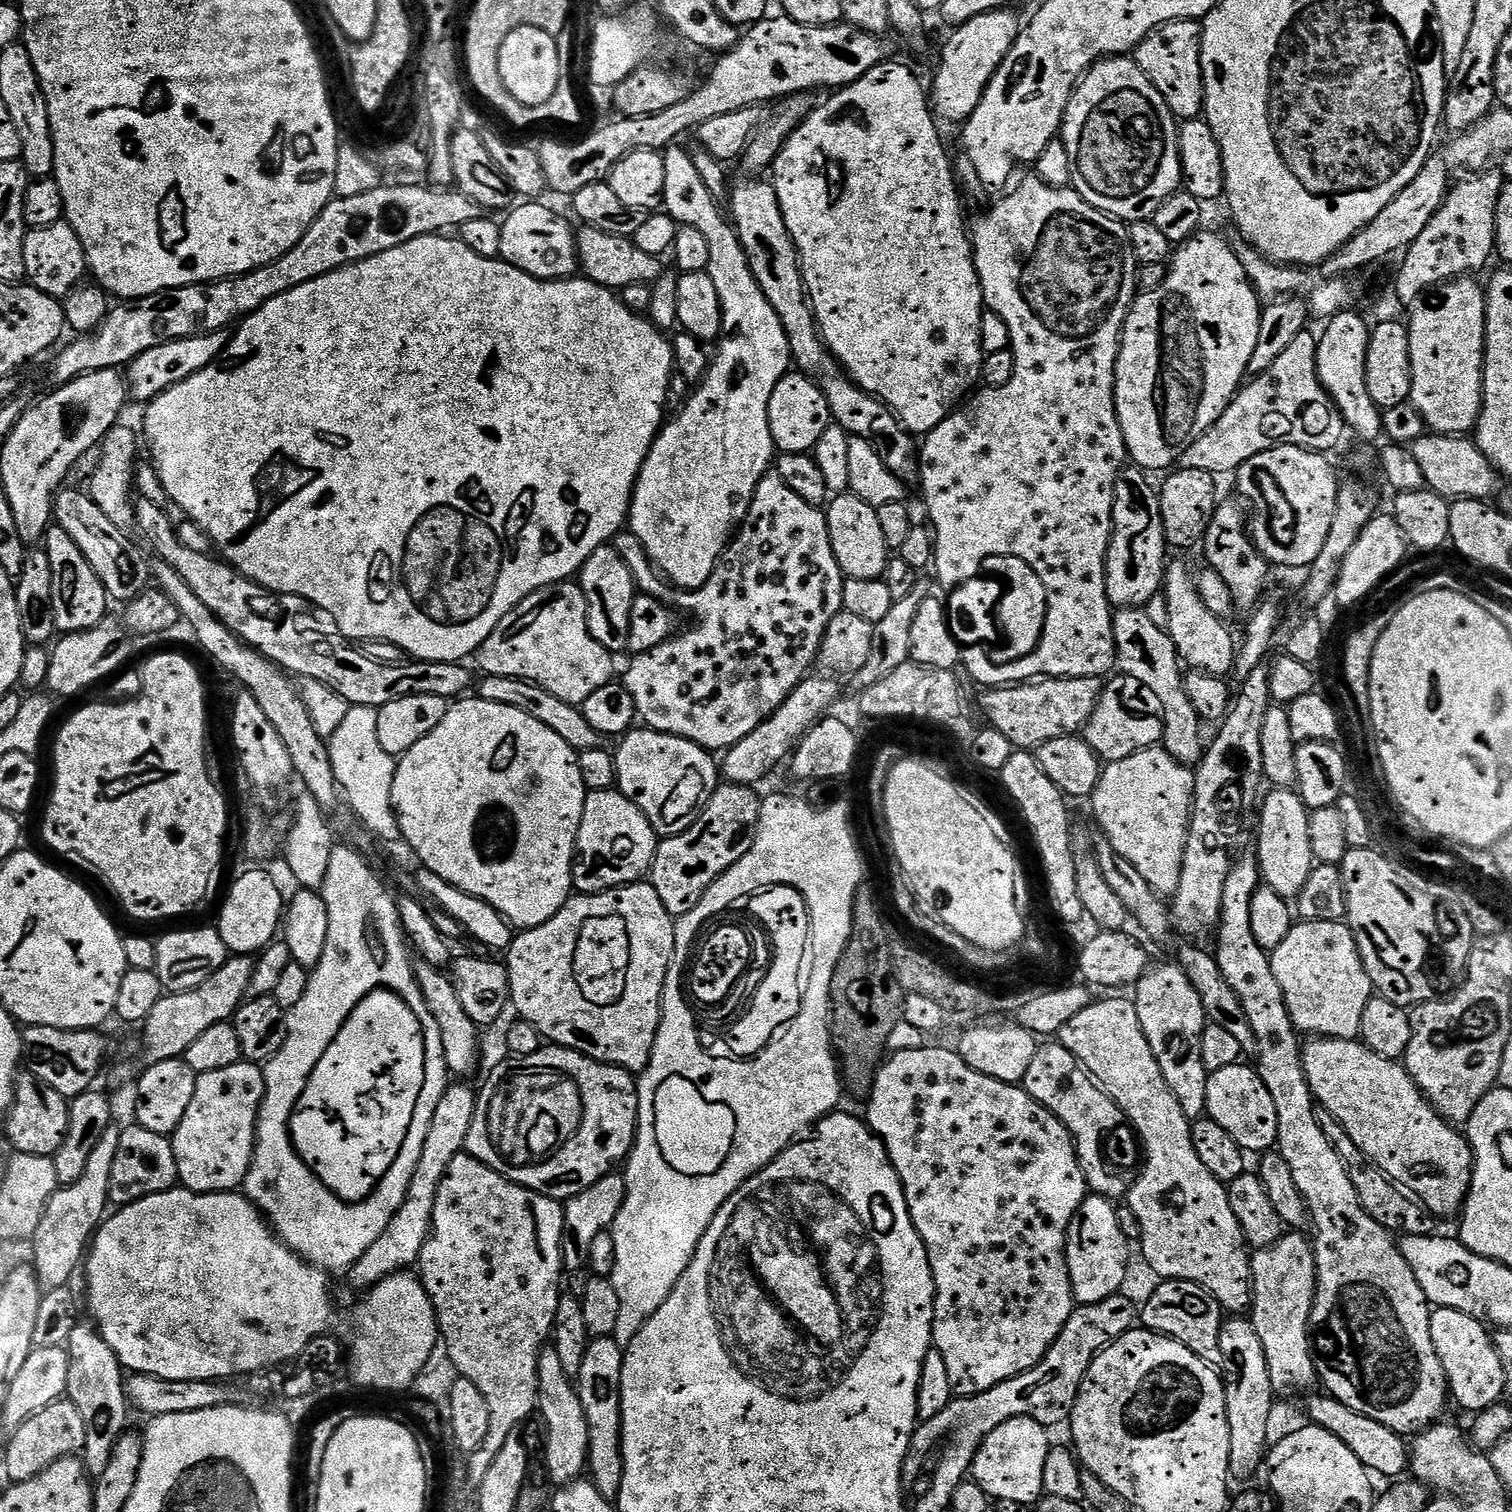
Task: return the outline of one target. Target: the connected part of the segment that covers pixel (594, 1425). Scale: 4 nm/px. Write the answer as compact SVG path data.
M595 1337L588 1345L582 1368L576 1377L577 1391L587 1420L588 1472L599 1492L611 1500L619 1497L624 1473L621 1454L621 1376L624 1353L615 1337Z

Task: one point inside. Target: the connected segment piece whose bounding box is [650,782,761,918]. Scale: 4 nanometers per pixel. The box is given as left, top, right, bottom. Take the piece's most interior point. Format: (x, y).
(685, 865)

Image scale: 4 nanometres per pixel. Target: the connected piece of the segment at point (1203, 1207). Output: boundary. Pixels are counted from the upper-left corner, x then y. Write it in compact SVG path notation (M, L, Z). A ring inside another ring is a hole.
M1097 999L1095 1002L1088 1004L1086 1010L1074 1014L1074 1018L1070 1018L1070 1022L1066 1022L1066 1026L1062 1026L1062 1030L1058 1034L1058 1043L1066 1050L1070 1050L1070 1054L1074 1054L1074 1058L1083 1066L1084 1071L1119 1106L1121 1113L1126 1117L1127 1123L1129 1120L1136 1127L1136 1132L1140 1135L1141 1142L1144 1143L1144 1152L1148 1155L1148 1161L1144 1164L1144 1173L1141 1171L1137 1175L1136 1182L1131 1185L1126 1197L1126 1204L1132 1207L1132 1212L1136 1215L1137 1222L1140 1223L1140 1248L1144 1251L1144 1260L1164 1280L1185 1280L1186 1282L1194 1282L1198 1286L1202 1286L1219 1302L1221 1309L1225 1313L1247 1313L1252 1307L1252 1262L1249 1249L1244 1242L1244 1235L1238 1226L1238 1218L1234 1218L1234 1210L1230 1210L1230 1198L1228 1197L1227 1187L1218 1178L1214 1178L1214 1174L1210 1174L1210 1170L1206 1170L1206 1166L1202 1166L1201 1160L1198 1159L1198 1154L1194 1151L1194 1142L1192 1141L1192 1124L1186 1113L1182 1110L1182 1106L1178 1106L1178 1098L1174 1098L1174 1094L1170 1090L1170 1086L1166 1082L1158 1062L1150 1050L1150 1042L1146 1042L1146 1034L1142 1034L1135 1003L1131 999L1099 1000Z

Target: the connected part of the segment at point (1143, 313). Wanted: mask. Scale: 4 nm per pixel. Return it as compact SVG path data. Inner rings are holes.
M1201 230L1192 236L1186 243L1179 245L1167 265L1167 276L1164 284L1152 292L1146 292L1135 297L1129 311L1128 319L1124 322L1124 331L1120 337L1120 353L1116 359L1116 413L1120 429L1124 435L1124 447L1131 463L1141 470L1148 468L1164 468L1168 470L1179 461L1181 454L1190 447L1226 410L1226 406L1232 401L1232 397L1240 391L1246 380L1250 354L1254 354L1254 346L1258 346L1258 326L1260 325L1260 313L1262 301L1253 290L1248 281L1246 270L1242 262L1236 257L1236 249L1230 243L1227 244L1220 236L1212 232Z

